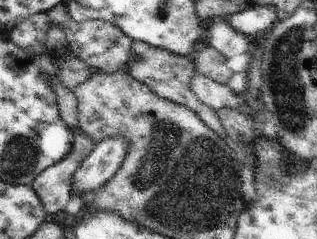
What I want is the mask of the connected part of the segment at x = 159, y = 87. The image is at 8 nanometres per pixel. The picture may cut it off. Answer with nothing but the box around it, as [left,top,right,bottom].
[126,40,223,136]

